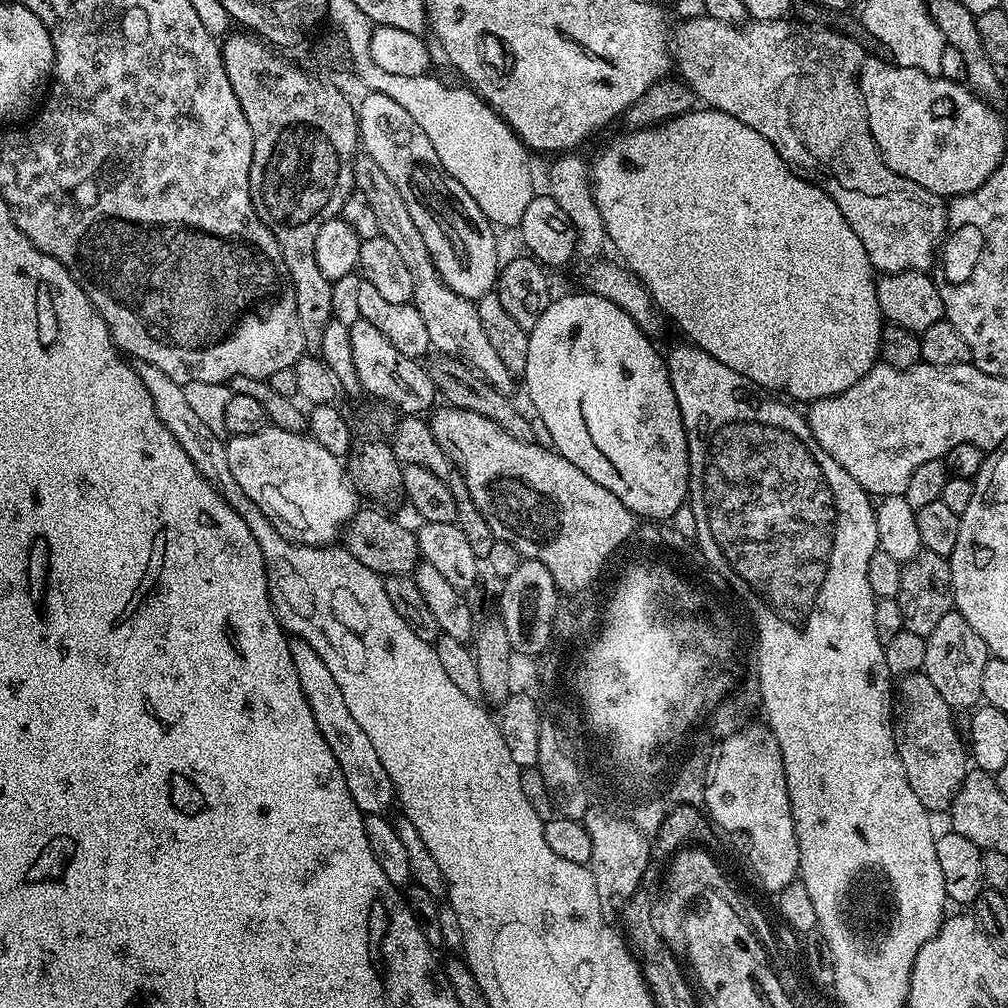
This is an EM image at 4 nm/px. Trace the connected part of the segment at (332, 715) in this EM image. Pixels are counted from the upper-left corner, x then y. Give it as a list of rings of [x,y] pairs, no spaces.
[[[293,639],[289,648],[294,670],[298,670],[298,682],[302,684],[302,694],[306,694],[306,702],[310,706],[310,714],[314,714],[314,722],[318,722],[318,730],[326,746],[330,746],[330,754],[334,754],[338,761],[342,778],[346,778],[346,790],[350,790],[350,798],[354,798],[362,813],[387,813],[387,808],[396,800],[396,787],[390,782],[390,774],[386,774],[386,766],[382,766],[370,738],[366,738],[366,734],[362,734],[362,726],[354,722],[346,706],[346,698],[342,698],[342,690],[338,690],[338,682],[334,682],[334,674],[326,670],[326,662],[318,658],[305,640]]]

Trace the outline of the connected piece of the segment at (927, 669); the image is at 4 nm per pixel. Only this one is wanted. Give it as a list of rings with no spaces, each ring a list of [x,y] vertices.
[[[955,610],[946,614],[946,618],[938,621],[932,633],[926,637],[926,662],[922,669],[925,676],[934,682],[938,694],[946,698],[946,702],[953,710],[972,710],[982,700],[982,673],[986,670],[986,662],[990,653],[986,642],[978,638],[974,626],[962,618],[962,614]]]

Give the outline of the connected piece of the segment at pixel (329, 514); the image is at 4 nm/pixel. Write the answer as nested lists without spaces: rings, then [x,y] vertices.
[[[273,426],[263,428],[258,434],[242,434],[241,436],[231,437],[227,441],[228,449],[226,450],[226,458],[230,458],[230,474],[234,474],[234,482],[238,482],[238,486],[242,486],[242,494],[246,494],[246,498],[250,504],[253,504],[258,510],[262,510],[262,514],[266,514],[269,520],[280,529],[280,535],[294,544],[305,544],[311,548],[322,548],[332,546],[341,539],[342,529],[358,511],[358,493],[352,486],[352,481],[348,478],[345,465],[342,463],[341,457],[330,454],[330,450],[326,450],[326,446],[319,444],[317,440],[313,440],[311,435],[303,432],[291,433],[289,430],[278,429]]]

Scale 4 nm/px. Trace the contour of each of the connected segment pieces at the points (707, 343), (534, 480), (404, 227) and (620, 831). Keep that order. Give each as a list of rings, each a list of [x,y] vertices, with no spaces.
[[[700,106],[652,127],[625,133],[613,144],[606,145],[597,154],[596,161],[591,161],[592,197],[598,214],[602,216],[608,244],[616,247],[615,255],[624,267],[629,268],[644,283],[644,289],[652,295],[656,307],[688,335],[685,337],[691,343],[706,350],[706,354],[718,358],[722,366],[730,366],[730,370],[750,378],[750,382],[758,387],[785,397],[793,396],[788,397],[793,401],[811,402],[836,396],[842,390],[854,386],[854,382],[861,380],[877,364],[880,335],[885,326],[876,297],[877,277],[866,254],[866,246],[862,246],[862,238],[850,230],[850,222],[842,218],[842,210],[838,210],[834,201],[817,184],[805,180],[799,172],[793,172],[778,150],[774,150],[774,146],[770,146],[770,142],[766,142],[758,130],[750,130],[746,122],[738,122],[738,118],[730,118],[730,114],[720,112],[717,108]]]
[[[451,406],[443,407],[437,407],[431,413],[432,434],[452,461],[455,471],[465,479],[474,505],[478,506],[482,518],[486,518],[486,525],[490,526],[496,539],[513,544],[525,560],[540,556],[540,561],[548,564],[551,573],[564,587],[584,588],[584,584],[596,576],[596,568],[600,568],[600,563],[604,561],[604,552],[612,552],[612,548],[616,548],[616,544],[628,536],[628,528],[632,528],[632,520],[628,520],[624,506],[616,504],[614,494],[610,494],[606,486],[598,486],[594,478],[586,478],[586,474],[582,474],[574,462],[562,458],[552,448],[518,442],[502,426],[482,414]]]
[[[360,154],[357,155],[354,163],[356,165],[355,191],[366,194],[366,202],[370,202],[370,206],[374,206],[374,218],[378,218],[380,235],[390,238],[390,243],[402,257],[402,263],[410,270],[410,278],[414,278],[412,305],[416,307],[418,314],[422,314],[422,322],[430,334],[432,348],[440,351],[441,357],[451,358],[467,366],[483,383],[499,390],[508,390],[514,380],[513,372],[506,370],[506,364],[498,358],[494,346],[490,346],[490,338],[486,338],[486,330],[482,330],[482,320],[478,318],[475,303],[462,298],[460,294],[454,294],[454,290],[450,290],[442,282],[442,278],[430,258],[430,252],[426,250],[426,242],[422,242],[422,234],[418,234],[418,226],[414,226],[414,222],[410,219],[410,212],[406,210],[406,202],[402,202],[402,194],[398,194],[398,190],[394,190],[394,182],[390,182],[390,178],[386,178],[386,174],[382,174],[382,169],[378,167],[378,162],[374,162],[374,158]]]
[[[603,814],[583,815],[582,823],[590,834],[592,847],[590,867],[601,905],[609,906],[608,904],[614,903],[615,900],[627,902],[641,887],[640,879],[643,878],[650,861],[650,855],[644,849],[643,840],[627,824],[609,819]]]

